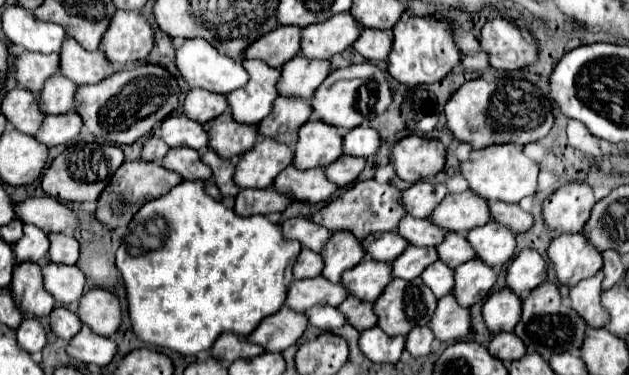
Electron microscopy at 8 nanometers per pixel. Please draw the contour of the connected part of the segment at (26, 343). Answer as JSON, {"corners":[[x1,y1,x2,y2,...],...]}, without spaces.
{"corners":[[27,317,27,319,23,319,23,323,17,329,17,341,25,351,37,353,47,343,47,331,37,317,33,317,33,319]]}

